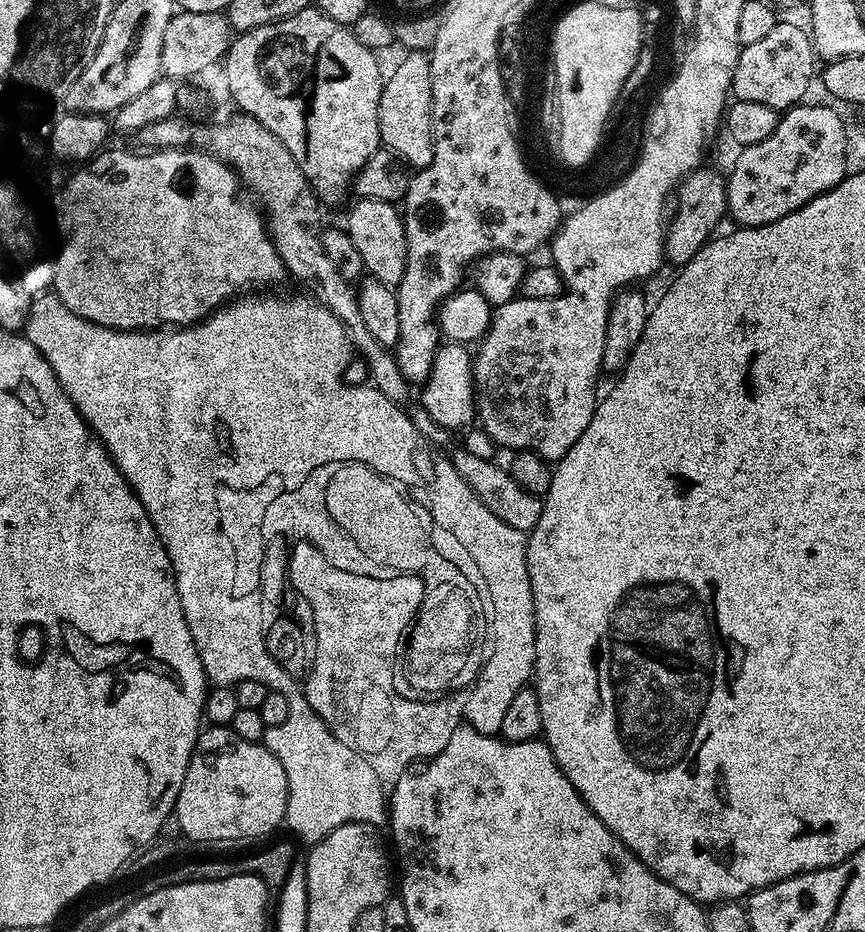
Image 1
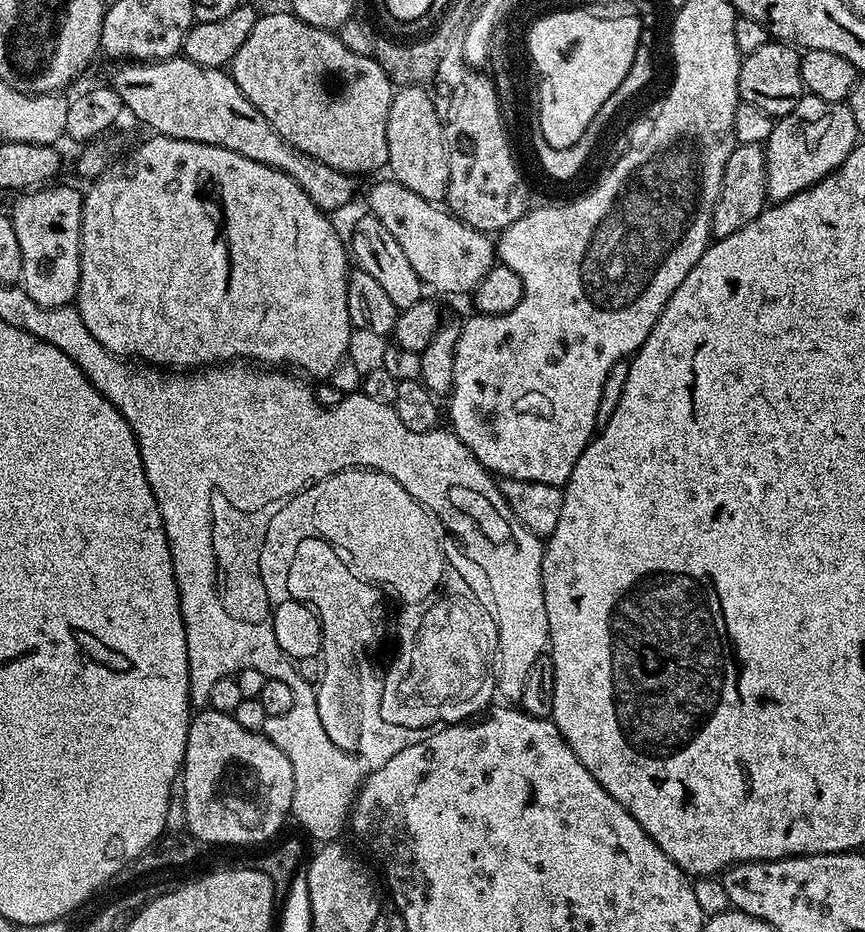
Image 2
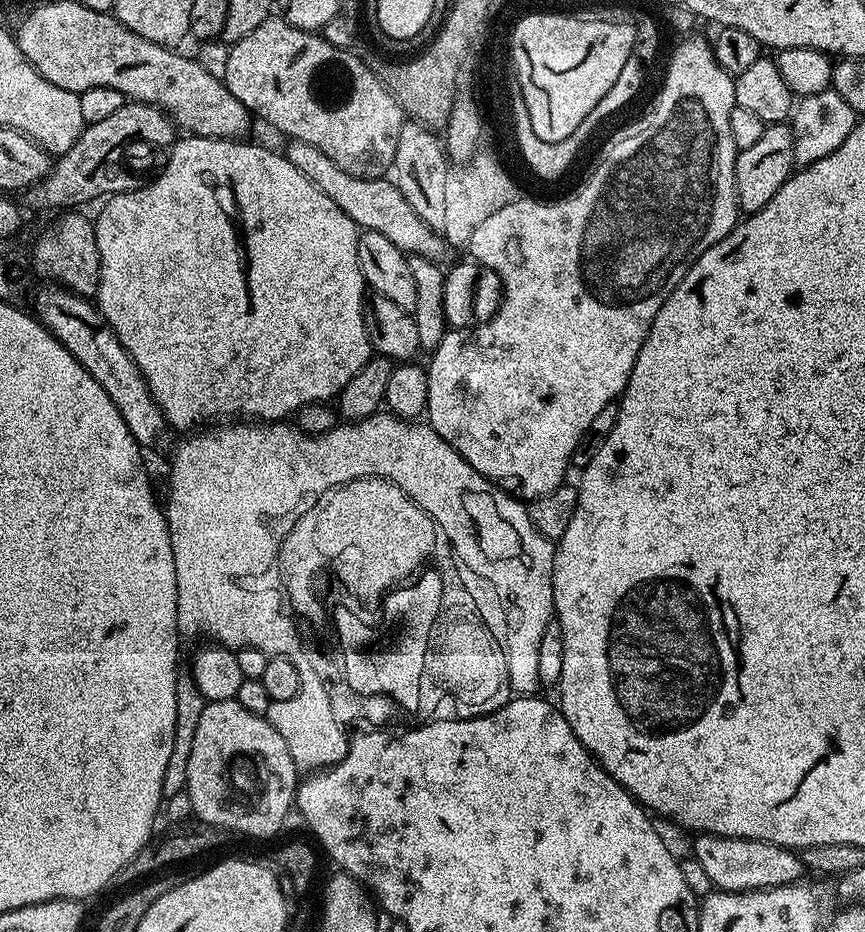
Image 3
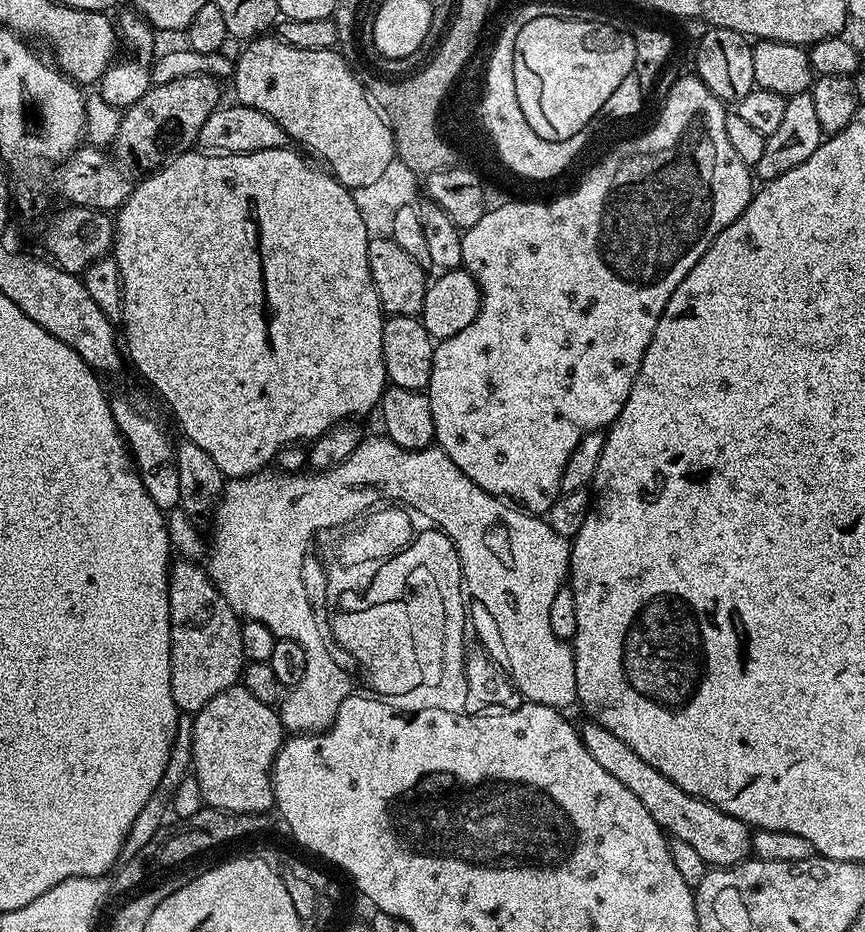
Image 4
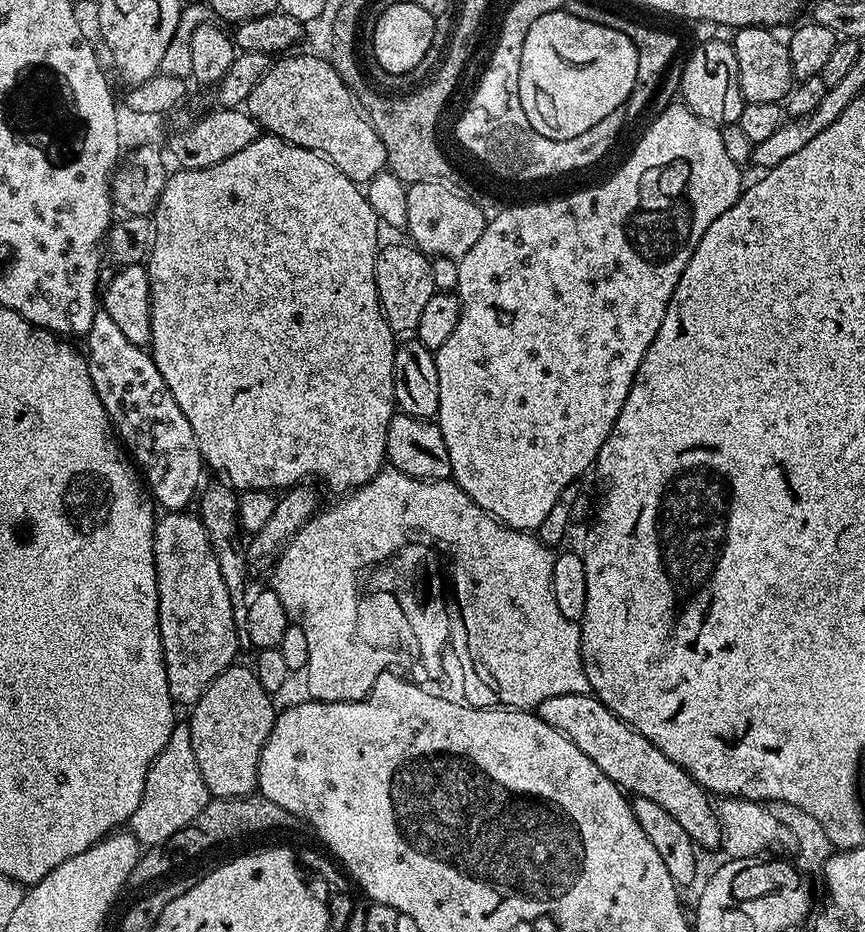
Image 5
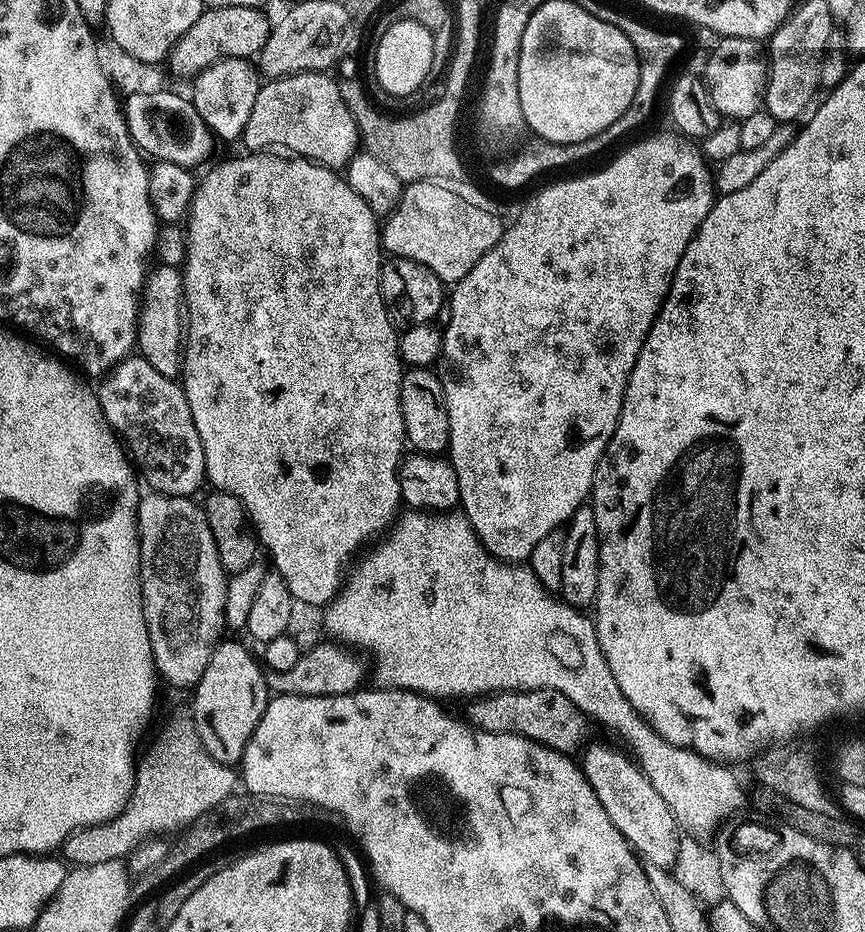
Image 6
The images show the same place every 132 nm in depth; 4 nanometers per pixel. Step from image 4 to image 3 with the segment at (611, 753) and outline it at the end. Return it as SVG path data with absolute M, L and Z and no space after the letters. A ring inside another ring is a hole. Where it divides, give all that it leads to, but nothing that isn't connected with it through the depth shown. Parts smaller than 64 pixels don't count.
M700 834L695 837L692 844L691 855L706 870L710 877L713 889L721 892L756 892L759 888L777 888L783 884L795 884L805 875L804 863L800 861L799 855L791 848L783 848L770 842L751 840L750 838L730 838L729 836L714 836L711 834Z

